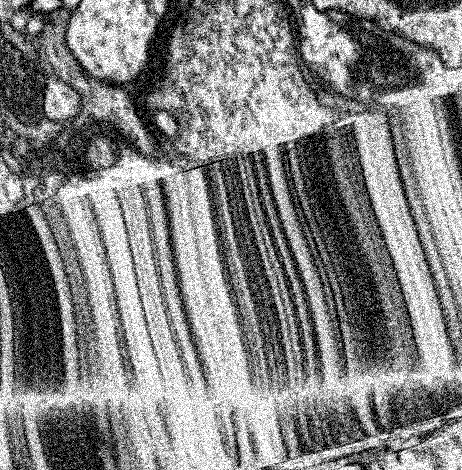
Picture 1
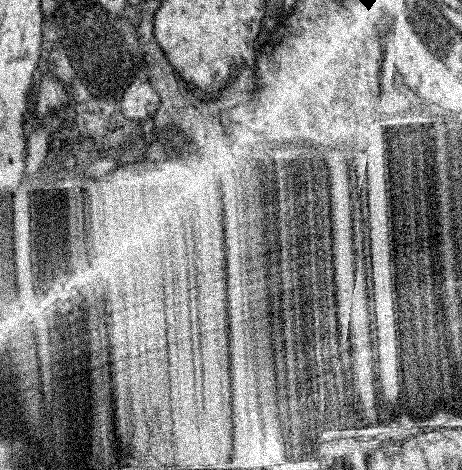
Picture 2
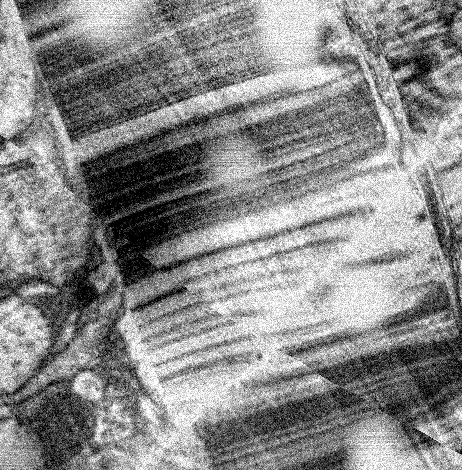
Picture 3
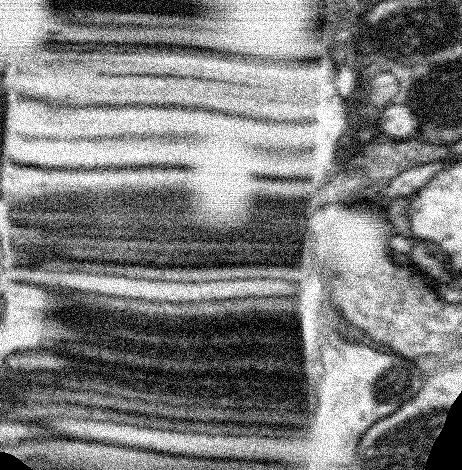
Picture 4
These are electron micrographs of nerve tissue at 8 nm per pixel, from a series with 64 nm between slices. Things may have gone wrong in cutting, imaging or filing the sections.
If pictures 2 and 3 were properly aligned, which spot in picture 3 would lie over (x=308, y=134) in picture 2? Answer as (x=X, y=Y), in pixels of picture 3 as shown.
(x=88, y=223)

